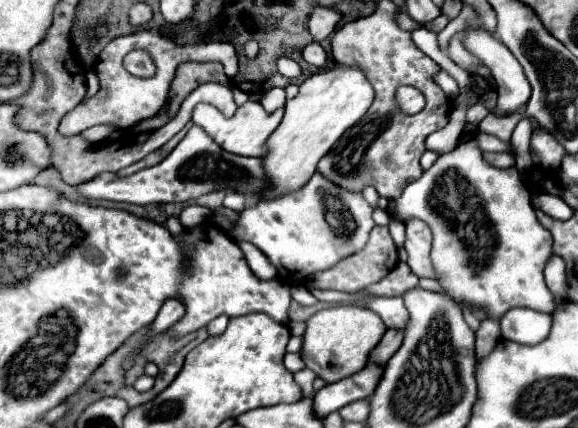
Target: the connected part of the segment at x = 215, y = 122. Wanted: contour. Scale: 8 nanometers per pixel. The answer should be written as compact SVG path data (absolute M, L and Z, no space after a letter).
M251 100L245 102L243 106L239 106L235 116L231 116L231 118L225 118L217 108L213 108L209 104L199 104L193 112L193 122L197 126L201 126L223 150L227 150L231 154L239 154L239 156L265 156L269 152L267 138L279 126L281 118L283 118L283 112L267 114L259 102L251 102Z

